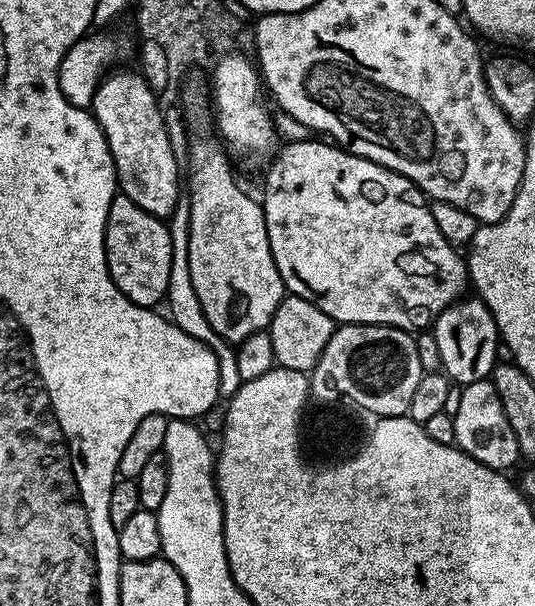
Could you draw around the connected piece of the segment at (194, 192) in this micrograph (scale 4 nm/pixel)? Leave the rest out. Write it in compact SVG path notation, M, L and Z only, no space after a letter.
M198 79L185 80L184 86L180 91L180 111L181 109L183 113L186 114L186 123L190 126L191 137L194 138L190 143L190 190L188 190L188 196L191 209L190 232L188 233L188 268L192 277L193 288L196 289L196 296L199 297L200 306L204 311L204 316L208 319L209 325L215 330L215 333L222 339L225 339L226 342L231 345L237 345L245 341L248 337L252 337L252 333L264 331L269 328L272 317L280 305L280 301L286 298L288 292L286 286L282 284L282 278L276 269L276 261L272 257L272 249L268 241L266 218L264 217L264 209L262 208L261 202L259 202L255 196L253 199L253 197L238 184L238 179L234 176L233 169L230 168L231 156L228 154L227 148L212 134L212 99L208 94L207 84L205 87Z

